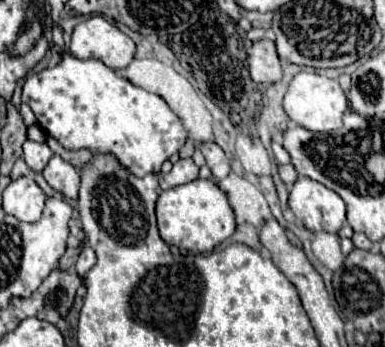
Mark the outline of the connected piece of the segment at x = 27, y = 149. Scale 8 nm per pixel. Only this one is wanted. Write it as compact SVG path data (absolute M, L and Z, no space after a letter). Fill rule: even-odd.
M25 140L25 144L23 144L23 160L33 172L43 172L43 166L47 166L47 162L51 158L53 158L53 152L49 150L47 144Z

